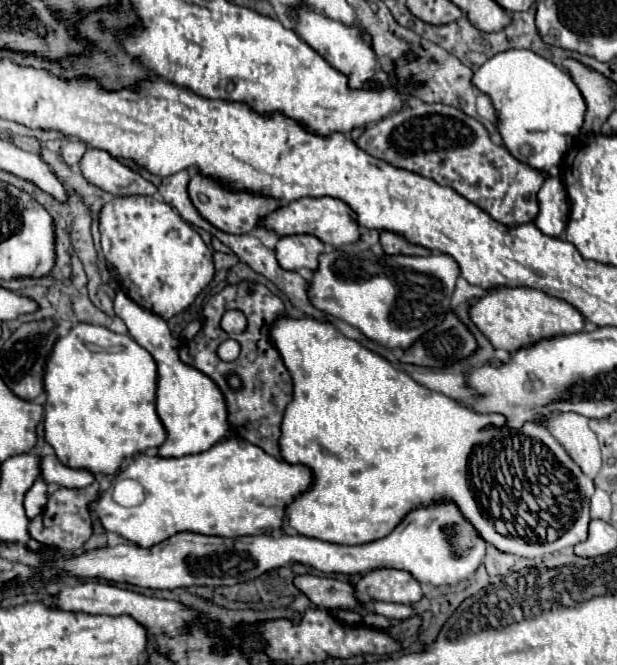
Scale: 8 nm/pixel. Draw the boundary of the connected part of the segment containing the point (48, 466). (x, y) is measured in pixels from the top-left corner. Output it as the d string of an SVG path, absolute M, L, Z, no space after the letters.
M42 456L40 458L40 478L46 484L58 484L64 488L84 488L94 482L92 472L68 468L56 456Z

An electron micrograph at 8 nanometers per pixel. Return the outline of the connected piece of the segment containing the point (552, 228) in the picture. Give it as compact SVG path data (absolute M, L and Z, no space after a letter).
M546 178L538 192L538 214L534 224L548 236L562 236L570 214L570 198L560 178Z

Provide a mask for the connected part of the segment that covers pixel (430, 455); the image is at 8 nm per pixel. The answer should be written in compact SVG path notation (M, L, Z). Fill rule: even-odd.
M282 318L282 320L278 320L278 324L274 324L274 332L270 336L274 336L274 346L278 348L282 360L284 360L284 364L290 370L290 376L294 380L294 398L288 404L286 414L284 414L284 422L282 422L282 436L280 436L282 458L290 464L310 466L312 472L314 472L312 488L308 492L300 494L286 508L286 518L288 518L290 526L298 530L298 534L318 538L318 540L326 540L326 542L334 542L334 544L366 544L366 542L374 542L374 540L380 540L380 538L388 536L404 520L404 516L408 512L412 512L420 506L430 506L430 504L438 504L438 502L454 502L456 508L460 510L460 514L476 528L478 536L482 540L486 540L488 544L492 544L494 548L498 548L500 552L524 556L524 558L536 558L536 556L552 554L556 550L562 550L562 548L568 548L568 546L574 546L574 544L586 540L588 522L590 522L588 504L590 504L590 496L594 494L594 482L572 462L572 458L566 454L562 444L558 444L558 440L554 440L554 436L550 436L550 432L546 432L546 428L542 428L540 424L526 422L520 430L514 432L506 426L506 418L502 414L478 414L478 412L470 410L468 406L418 384L406 372L396 370L380 354L364 348L356 340L346 338L330 322L312 320L312 318L306 318L306 320ZM506 508L512 508L512 510L518 508L520 512L528 512L528 518L524 522L516 522L512 518L506 520ZM496 528L508 528L510 532L500 534Z

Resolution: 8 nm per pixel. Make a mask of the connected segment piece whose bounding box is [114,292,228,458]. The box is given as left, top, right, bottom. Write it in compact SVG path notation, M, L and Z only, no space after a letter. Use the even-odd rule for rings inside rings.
M124 292L114 298L114 312L128 326L130 336L144 346L156 366L158 366L158 386L156 386L156 410L168 432L166 442L160 446L160 456L188 456L212 448L228 434L228 410L220 388L200 370L180 362L176 340L172 338L168 324L154 312L146 312L142 306L134 304Z

